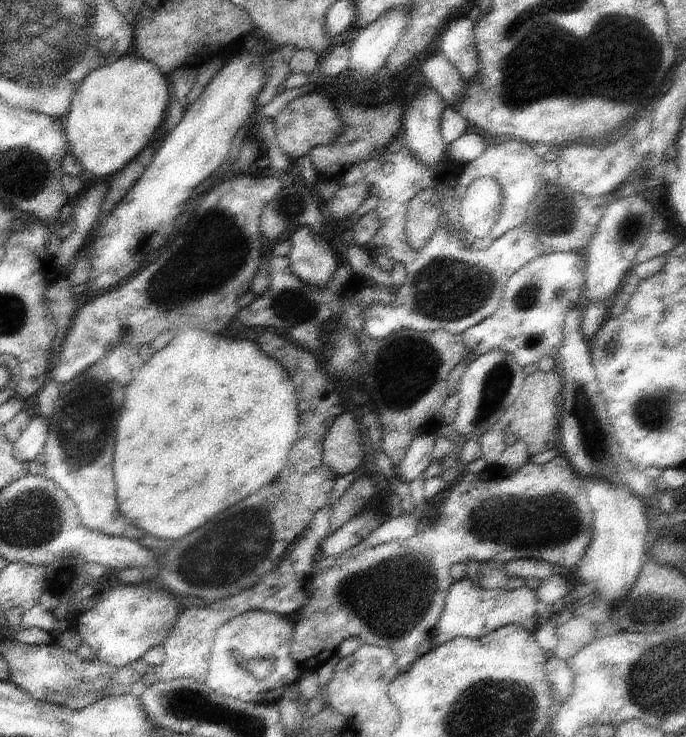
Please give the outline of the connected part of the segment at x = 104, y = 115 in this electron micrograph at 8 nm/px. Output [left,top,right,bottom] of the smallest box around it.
[65,50,173,178]

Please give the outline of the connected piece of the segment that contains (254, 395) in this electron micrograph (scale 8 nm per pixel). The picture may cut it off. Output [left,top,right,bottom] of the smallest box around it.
[113,328,299,540]

